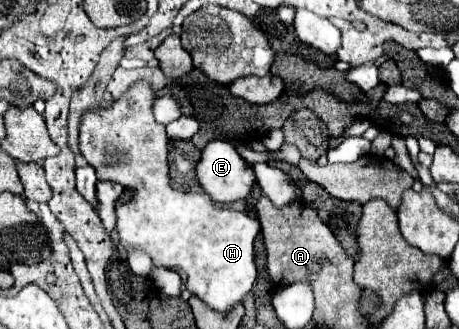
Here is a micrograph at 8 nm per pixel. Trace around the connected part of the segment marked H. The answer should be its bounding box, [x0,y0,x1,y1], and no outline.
[80,81,260,313]

